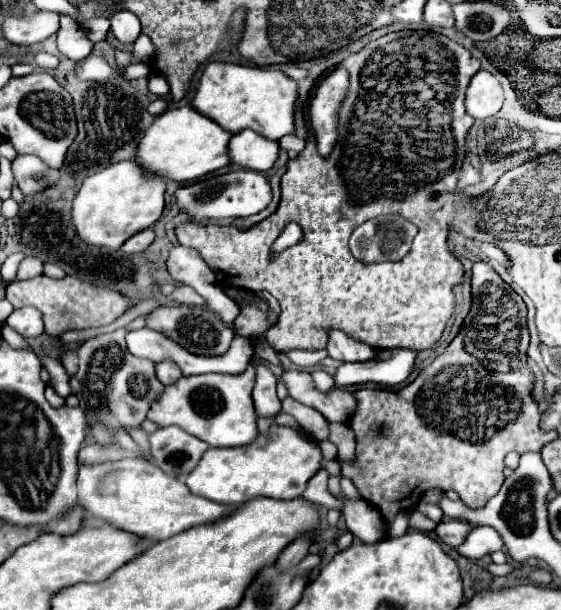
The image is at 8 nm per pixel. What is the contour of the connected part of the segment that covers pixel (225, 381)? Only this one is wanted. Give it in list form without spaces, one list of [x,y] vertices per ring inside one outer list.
[[[253,359],[249,367],[239,375],[227,373],[205,373],[193,377],[181,377],[177,383],[165,387],[165,393],[149,409],[147,419],[161,427],[177,425],[187,433],[197,435],[211,447],[243,447],[253,443],[259,435],[257,415],[251,399],[253,379],[257,361]]]

